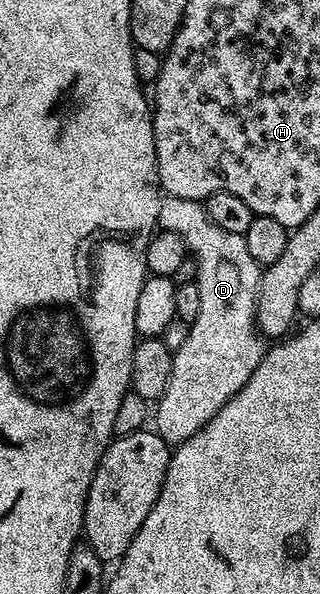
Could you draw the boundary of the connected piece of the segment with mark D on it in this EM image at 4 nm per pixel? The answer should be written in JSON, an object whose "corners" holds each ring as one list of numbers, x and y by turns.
{"corners":[[178,197,165,198,164,204,160,207,158,224,165,232,180,234,187,250,192,254,192,261,198,264,196,284,200,291,200,315,196,315,196,319,192,322,184,347,173,353,172,375,168,379,168,387,164,391,162,400,156,405,156,417,158,413,156,431,165,439,167,445,177,447,201,431,241,391,244,383,248,383,248,379,262,362,263,338,256,328,256,298,260,267,254,262,252,255,248,255,248,243,243,234,224,231,220,225,211,221,205,210,186,204]]}

